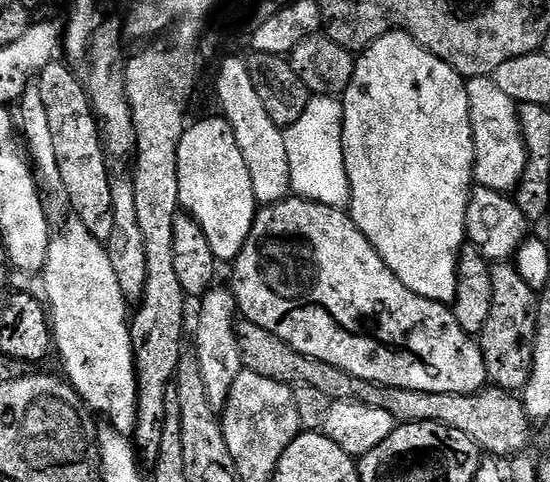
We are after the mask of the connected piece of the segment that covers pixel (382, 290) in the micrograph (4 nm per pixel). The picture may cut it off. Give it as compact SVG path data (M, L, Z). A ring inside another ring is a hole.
M294 195L288 196L285 201L278 201L276 205L262 206L256 212L255 222L249 231L249 239L245 239L245 247L241 247L241 251L235 256L230 269L229 288L235 297L235 304L242 320L257 323L257 327L265 327L265 331L277 335L277 339L289 343L289 347L293 347L293 351L297 351L301 355L309 355L313 359L321 359L321 363L341 367L341 371L345 371L357 379L365 379L369 383L397 387L405 391L433 391L434 393L465 395L466 393L477 393L488 384L487 367L483 352L479 349L479 342L474 336L463 330L461 323L457 323L454 308L450 304L442 301L430 301L409 291L409 287L405 287L405 283L401 283L401 279L397 279L397 275L393 275L393 271L389 271L389 267L383 262L381 255L377 255L377 251L365 239L365 235L357 227L357 223L353 223L350 212L346 208L329 207ZM362 321L368 321L371 326L368 329L359 329Z

